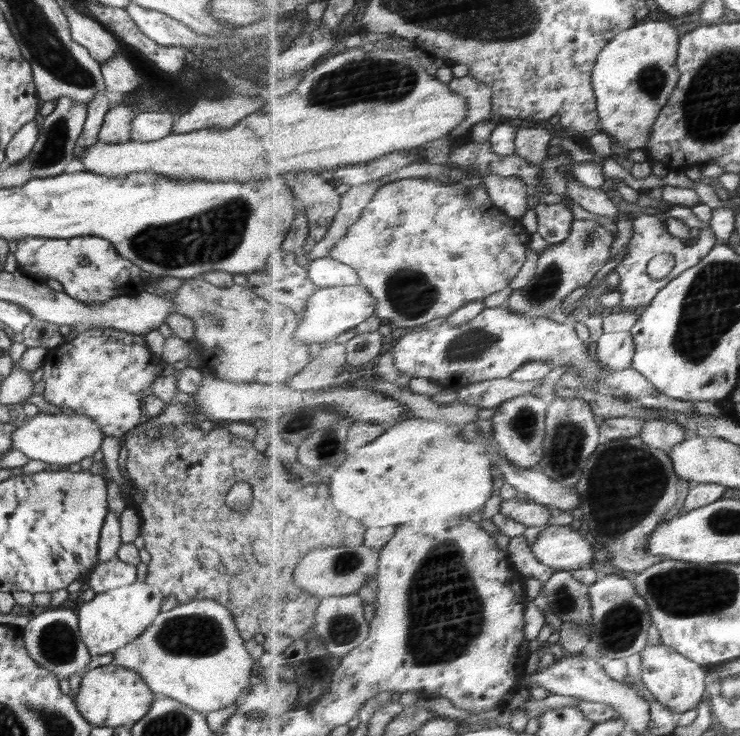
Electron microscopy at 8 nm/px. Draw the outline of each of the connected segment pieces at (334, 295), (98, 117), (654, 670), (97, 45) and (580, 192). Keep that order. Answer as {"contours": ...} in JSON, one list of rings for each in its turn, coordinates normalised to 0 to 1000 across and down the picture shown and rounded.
{"contours":[[[[489,385],[476,389],[431,391],[427,399],[416,408],[416,420],[408,427],[411,436],[404,443],[399,461],[414,467],[441,466],[486,443],[497,432],[508,431],[509,420],[511,406]]],[[[141,124],[130,126],[118,141],[118,159],[109,183],[103,192],[103,212],[111,202],[131,194],[136,168],[142,164],[146,151],[146,135],[141,129]]],[[[896,874],[878,876],[868,886],[870,890],[869,927],[888,951],[897,955],[901,962],[912,967],[915,974],[924,967],[941,965],[946,954],[951,952],[954,943],[954,923],[957,910],[951,905],[927,894],[911,879],[900,878]]],[[[89,3],[85,16],[88,18],[88,23],[91,24],[96,41],[97,54],[109,60],[114,65],[118,65],[119,71],[127,77],[127,82],[131,82],[138,87],[146,80],[164,73],[162,58],[154,54],[155,49],[151,48],[138,31],[134,31],[119,20],[103,15],[93,3]]],[[[773,235],[768,238],[768,266],[781,277],[782,283],[789,283],[797,289],[819,293],[823,299],[832,300],[839,293],[835,280],[824,272],[820,258],[815,255],[803,258],[797,253],[789,253]]]]}

